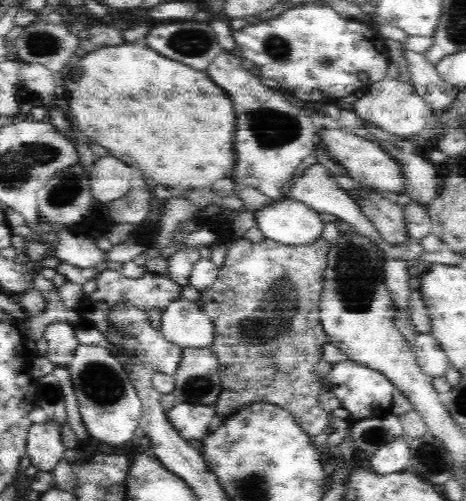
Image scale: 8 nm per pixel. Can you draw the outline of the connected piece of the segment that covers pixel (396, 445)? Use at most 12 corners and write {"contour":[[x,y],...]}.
{"contour":[[401,436],[373,451],[376,475],[408,467],[408,439]]}

